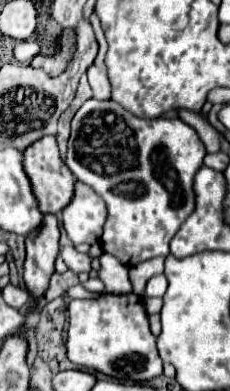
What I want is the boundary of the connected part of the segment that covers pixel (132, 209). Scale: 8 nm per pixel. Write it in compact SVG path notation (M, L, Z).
M86 101L86 105L82 105L72 119L66 165L78 181L96 189L96 193L104 199L108 207L104 235L100 239L102 249L114 255L126 267L138 265L154 257L166 257L170 253L170 239L190 217L190 213L194 213L194 175L202 167L204 155L206 149L198 133L180 119L140 119L116 101Z

